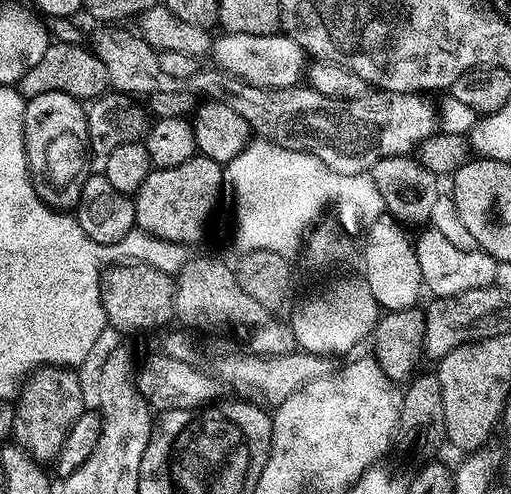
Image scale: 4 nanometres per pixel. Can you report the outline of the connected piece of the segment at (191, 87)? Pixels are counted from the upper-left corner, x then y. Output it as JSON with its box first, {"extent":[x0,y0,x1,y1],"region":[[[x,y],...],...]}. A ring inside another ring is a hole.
{"extent":[102,40,439,174],"region":[[[136,40],[136,42],[129,44],[123,44],[117,42],[115,44],[109,44],[106,46],[105,50],[102,51],[102,58],[104,63],[107,64],[108,78],[110,82],[110,87],[116,93],[128,94],[130,96],[142,96],[142,98],[147,98],[153,93],[170,93],[179,92],[184,89],[185,92],[196,96],[201,100],[208,100],[210,102],[218,102],[219,104],[227,104],[227,108],[231,108],[234,112],[239,112],[239,116],[243,116],[243,120],[247,120],[250,131],[258,139],[274,142],[279,144],[279,148],[287,148],[291,152],[303,152],[304,154],[310,154],[315,156],[319,160],[323,160],[323,164],[327,164],[327,168],[331,168],[335,172],[340,174],[364,174],[366,172],[372,171],[373,166],[381,158],[390,158],[391,156],[399,156],[404,154],[406,156],[412,155],[414,153],[413,146],[420,147],[422,144],[428,142],[430,138],[438,133],[439,130],[439,110],[436,105],[429,103],[424,93],[420,94],[404,94],[403,92],[370,92],[363,99],[332,99],[331,96],[325,96],[321,92],[313,90],[312,86],[309,84],[298,84],[296,86],[288,86],[287,88],[279,88],[278,90],[265,90],[262,86],[250,86],[244,82],[242,78],[237,78],[233,74],[229,74],[226,70],[220,68],[212,68],[213,70],[205,70],[205,68],[198,68],[195,72],[195,76],[191,76],[182,84],[179,80],[175,80],[175,76],[168,75],[167,72],[163,71],[163,68],[159,65],[158,52],[148,43],[142,40]]]}

